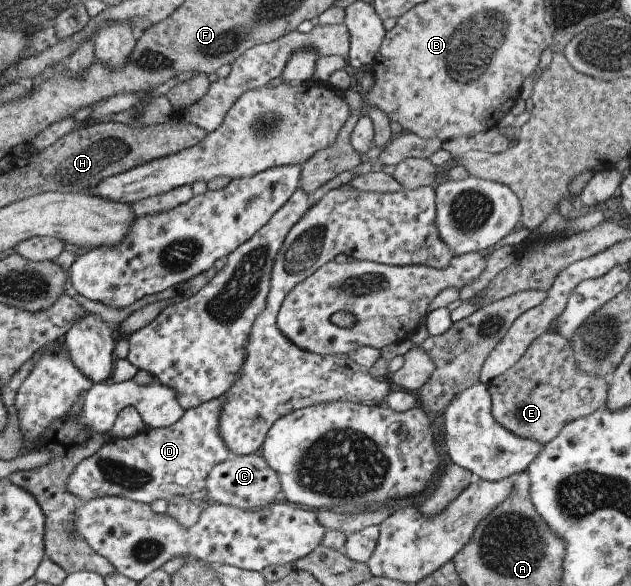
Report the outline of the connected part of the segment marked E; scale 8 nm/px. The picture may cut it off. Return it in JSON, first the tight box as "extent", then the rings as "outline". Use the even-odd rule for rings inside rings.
{"extent":[488,335,607,445],"outline":[[[540,335],[529,345],[523,357],[505,373],[488,381],[495,421],[517,437],[547,445],[571,421],[606,407],[607,378],[583,373],[575,363],[573,351],[563,335]]]}

